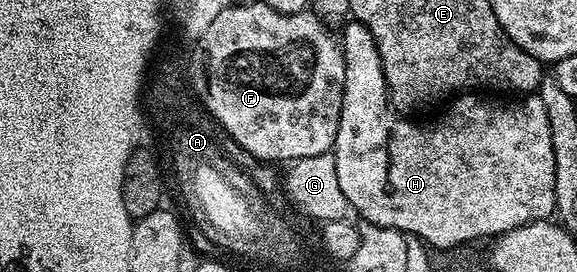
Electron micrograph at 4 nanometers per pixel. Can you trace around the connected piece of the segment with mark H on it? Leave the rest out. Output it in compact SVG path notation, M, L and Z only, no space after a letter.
M349 20L344 23L345 31L339 34L341 55L345 61L345 79L343 80L343 108L339 112L339 132L335 136L332 148L335 160L335 173L339 176L339 188L343 188L343 196L351 200L358 215L364 221L382 226L395 228L406 236L425 243L426 247L434 251L451 250L473 244L476 238L492 240L498 234L505 234L508 230L519 228L528 222L544 222L556 211L555 204L555 152L551 148L551 124L547 124L547 108L543 105L540 93L526 94L520 100L505 100L509 102L492 102L492 97L478 96L473 92L465 92L454 97L448 103L449 111L438 122L430 126L420 126L417 122L408 122L408 117L402 116L394 110L389 101L389 89L383 76L383 66L379 60L378 48L371 32L359 21Z

